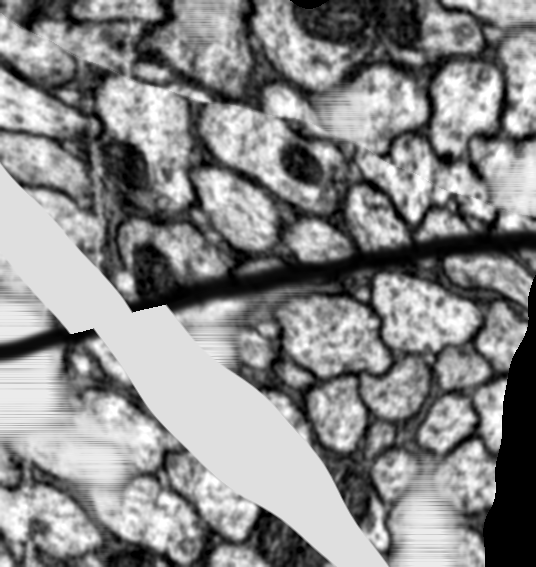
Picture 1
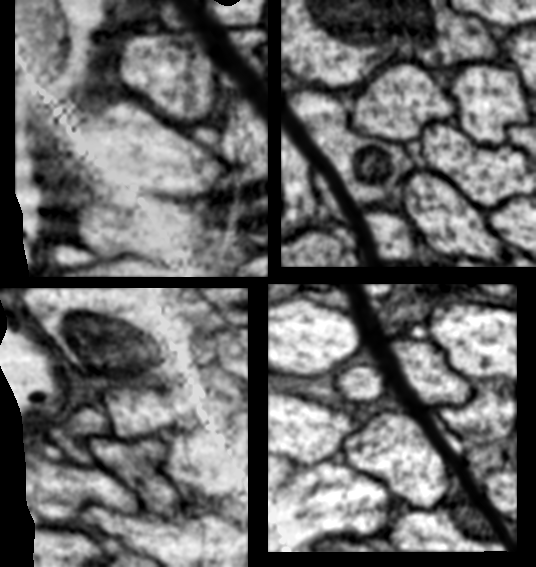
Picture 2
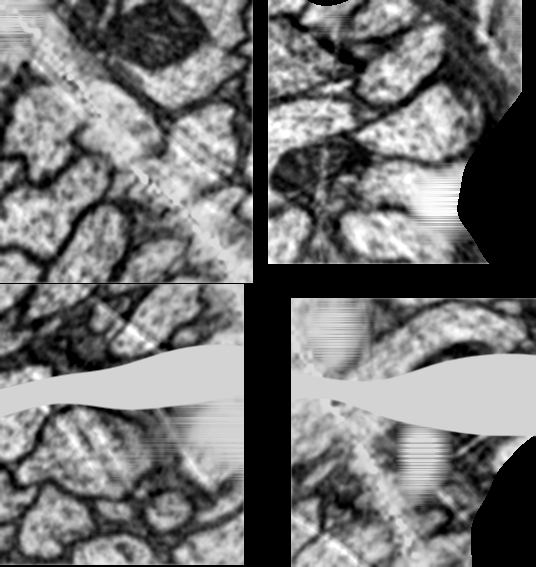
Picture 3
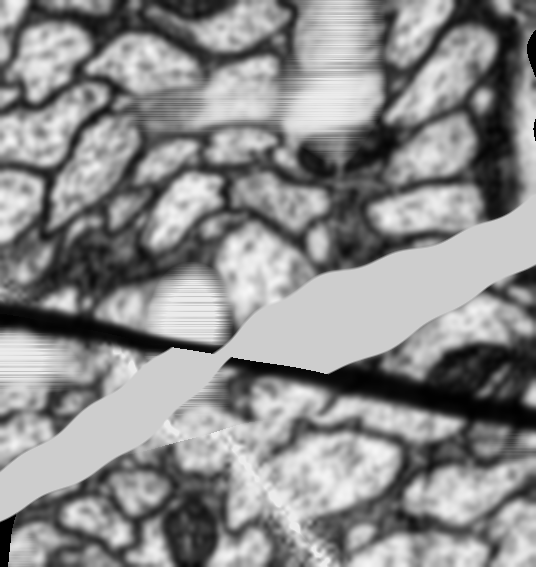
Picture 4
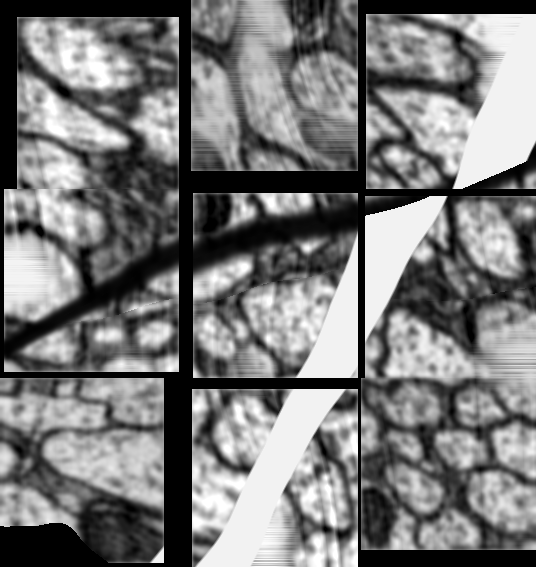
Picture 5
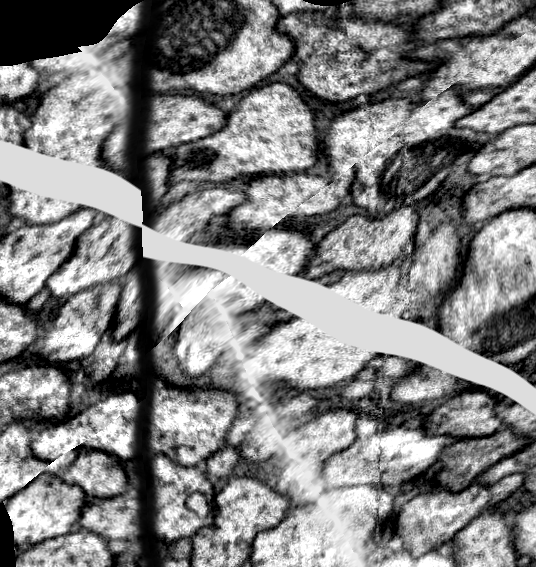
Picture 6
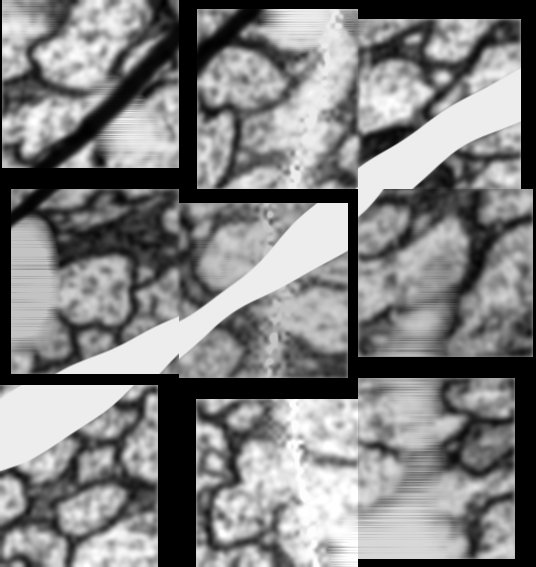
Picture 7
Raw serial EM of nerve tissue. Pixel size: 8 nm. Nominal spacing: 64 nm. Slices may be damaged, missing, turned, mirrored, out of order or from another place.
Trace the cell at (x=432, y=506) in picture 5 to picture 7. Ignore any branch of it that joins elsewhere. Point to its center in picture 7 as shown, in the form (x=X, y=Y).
(x=93, y=507)

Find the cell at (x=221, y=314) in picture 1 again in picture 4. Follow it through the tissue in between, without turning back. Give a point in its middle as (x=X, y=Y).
(x=264, y=268)

